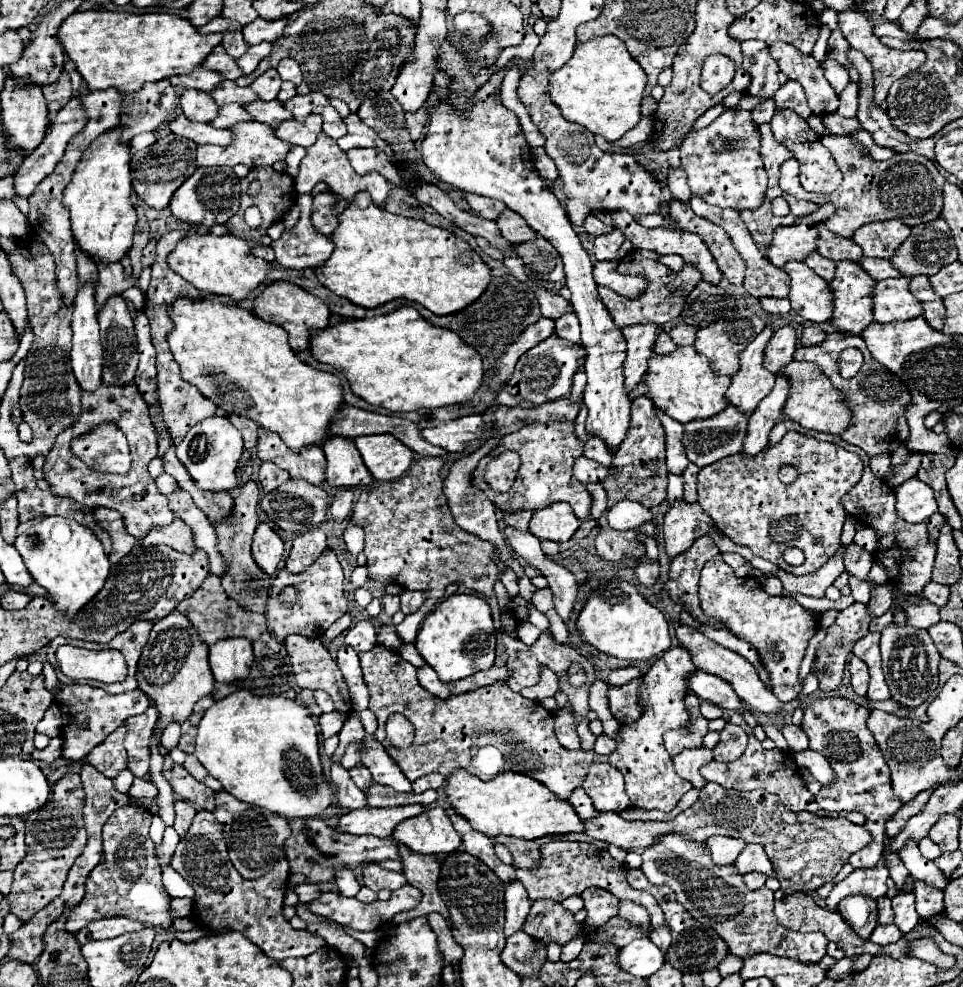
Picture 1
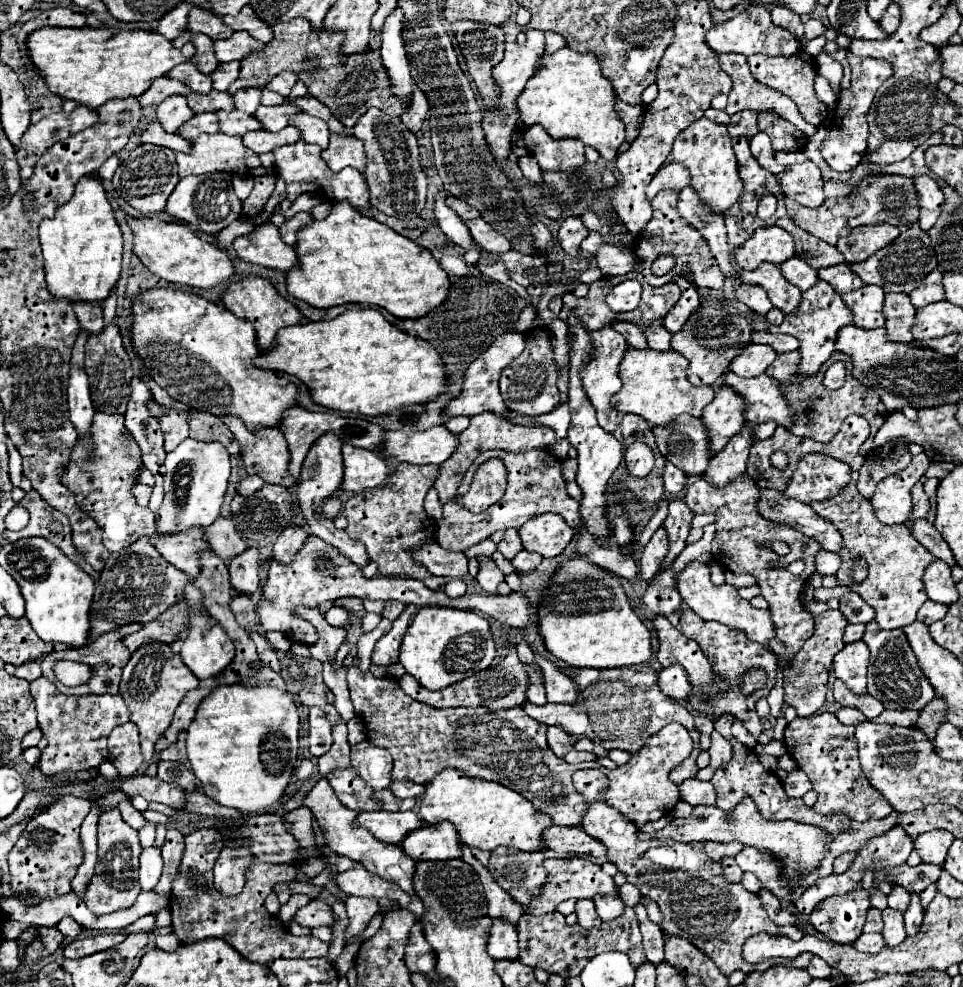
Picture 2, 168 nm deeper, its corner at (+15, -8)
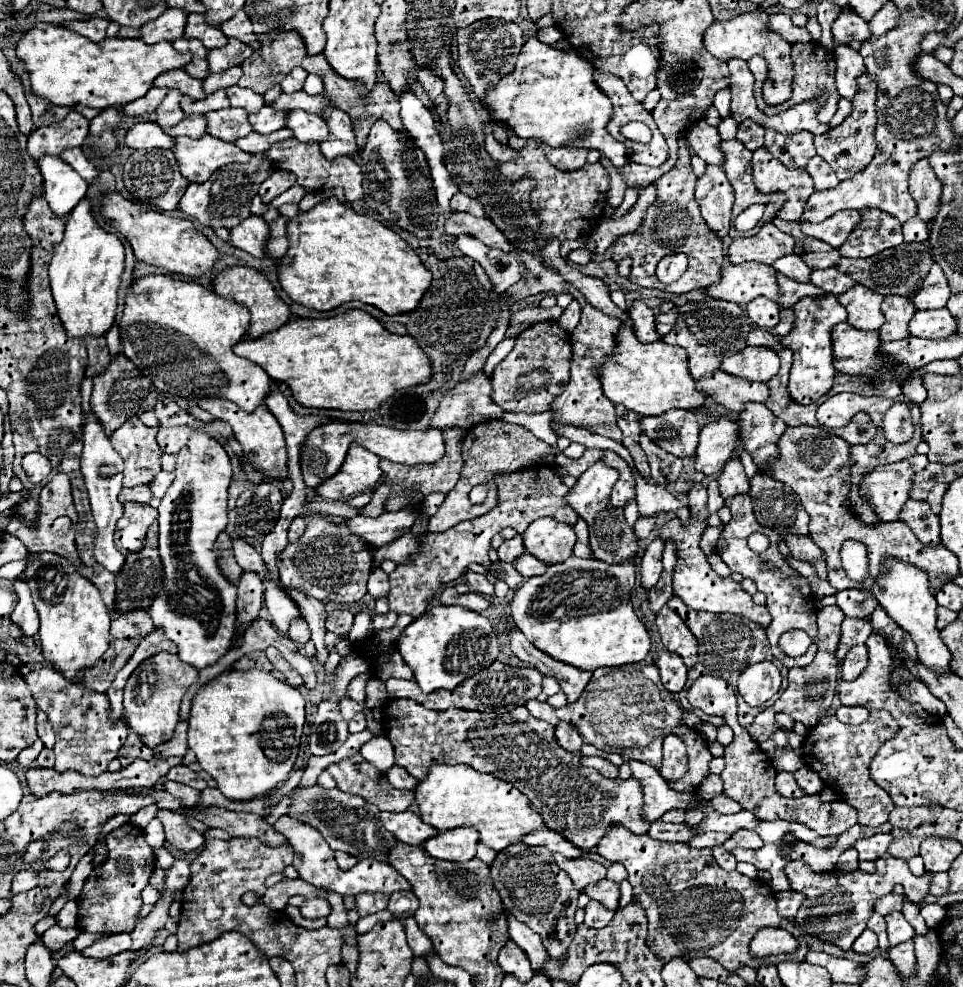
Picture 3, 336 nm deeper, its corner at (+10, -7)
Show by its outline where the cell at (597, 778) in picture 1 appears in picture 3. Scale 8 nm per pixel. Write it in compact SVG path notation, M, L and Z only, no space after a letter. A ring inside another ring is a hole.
M613 825L599 841L597 853L607 861L625 865L629 871L633 897L645 909L645 915L649 915L647 945L663 965L675 957L695 957L701 953L719 961L729 971L737 971L741 965L759 969L761 963L775 963L773 957L751 957L749 953L751 939L763 927L783 927L799 941L797 953L789 953L787 959L803 961L809 951L801 929L777 915L773 889L759 879L721 869L709 849L691 849L685 843L663 843L649 835L631 835L629 829Z

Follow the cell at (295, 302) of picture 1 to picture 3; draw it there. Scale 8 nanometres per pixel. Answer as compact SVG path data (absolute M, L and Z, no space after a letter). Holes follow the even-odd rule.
M227 267L221 271L213 273L213 291L225 299L233 299L243 303L245 307L249 307L251 311L251 323L249 323L249 337L257 339L261 335L265 335L271 329L277 329L281 325L285 325L289 321L289 307L275 295L271 283L265 279L265 275L261 275L259 271L251 269L251 267Z

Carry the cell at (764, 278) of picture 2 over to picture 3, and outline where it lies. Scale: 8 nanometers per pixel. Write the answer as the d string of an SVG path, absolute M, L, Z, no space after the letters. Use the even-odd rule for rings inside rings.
M761 263L727 265L721 269L721 279L705 289L705 295L713 299L729 299L741 307L759 295L777 301L777 293L775 269Z

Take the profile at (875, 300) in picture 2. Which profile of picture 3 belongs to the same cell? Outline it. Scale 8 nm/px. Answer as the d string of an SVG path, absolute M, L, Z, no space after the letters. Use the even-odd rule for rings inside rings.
M853 285L849 291L837 295L839 303L847 309L847 323L861 331L879 329L885 323L881 315L881 301L883 297L863 285Z

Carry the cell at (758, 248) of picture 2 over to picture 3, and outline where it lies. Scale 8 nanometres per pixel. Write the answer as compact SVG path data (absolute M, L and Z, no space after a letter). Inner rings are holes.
M763 223L757 235L733 239L729 245L729 261L745 263L759 261L763 265L771 265L785 253L793 253L795 239L783 231L779 231L773 223Z

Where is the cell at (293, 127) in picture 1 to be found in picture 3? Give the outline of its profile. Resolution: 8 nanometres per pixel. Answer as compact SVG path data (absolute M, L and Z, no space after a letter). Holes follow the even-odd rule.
M281 129L281 131L269 133L269 135L261 135L261 133L255 133L255 131L253 131L253 133L237 139L235 145L237 145L241 151L245 151L245 153L255 155L255 153L265 153L273 143L285 141L285 139L289 139L289 137L291 137L289 129Z

